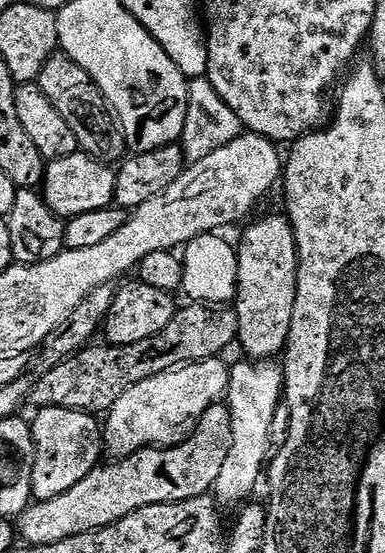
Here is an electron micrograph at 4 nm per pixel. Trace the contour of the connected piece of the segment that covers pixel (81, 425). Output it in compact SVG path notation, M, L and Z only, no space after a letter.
M44 407L37 412L38 416L32 419L34 433L34 468L32 469L32 496L35 500L60 497L60 493L68 493L72 485L84 481L88 473L92 473L99 466L103 458L102 427L93 414L89 411L77 411L76 409L64 409L63 407Z

